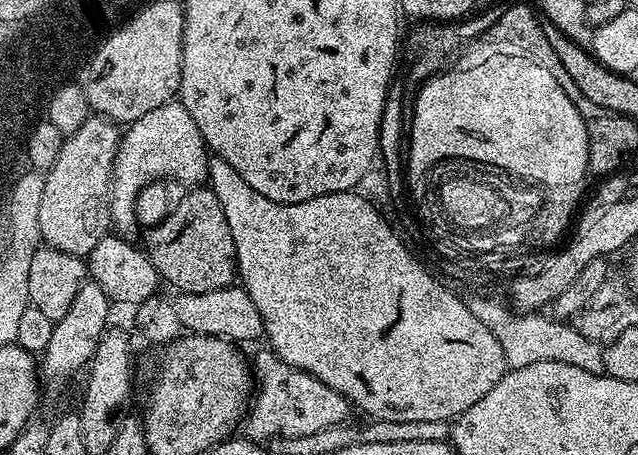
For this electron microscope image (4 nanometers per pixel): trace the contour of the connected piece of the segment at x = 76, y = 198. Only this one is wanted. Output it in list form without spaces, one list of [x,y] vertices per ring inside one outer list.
[[[89,116],[78,131],[67,134],[61,140],[58,159],[54,159],[51,169],[47,170],[42,187],[42,204],[38,211],[38,227],[41,242],[47,248],[66,251],[75,257],[87,258],[98,247],[104,237],[109,236],[112,225],[112,160],[120,142],[121,130],[113,122],[99,116]]]

